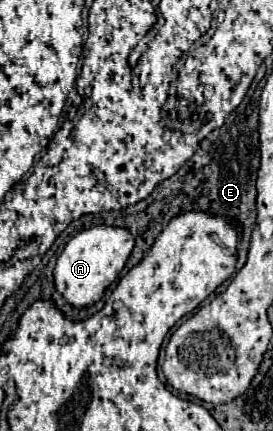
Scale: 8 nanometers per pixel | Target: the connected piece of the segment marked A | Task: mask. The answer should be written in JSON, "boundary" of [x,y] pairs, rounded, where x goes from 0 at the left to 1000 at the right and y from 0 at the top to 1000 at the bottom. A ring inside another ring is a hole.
{"boundary":[[[352,522],[278,541],[205,606],[205,619],[198,619],[205,671],[271,712],[322,712],[352,703],[381,684],[388,666],[447,629],[462,601],[476,596],[484,573],[491,573],[491,550],[462,527]]]}

